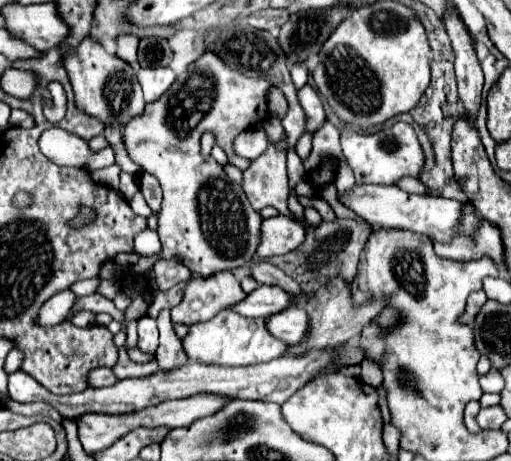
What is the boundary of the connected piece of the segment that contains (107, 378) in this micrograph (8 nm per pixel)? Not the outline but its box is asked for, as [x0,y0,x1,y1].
[90,369,118,387]

